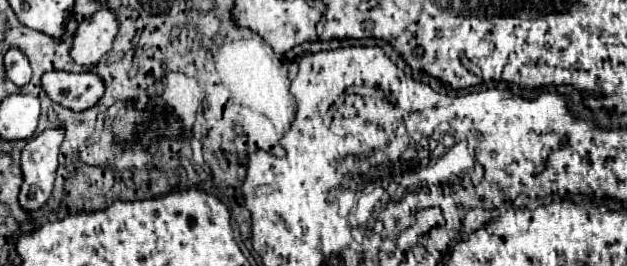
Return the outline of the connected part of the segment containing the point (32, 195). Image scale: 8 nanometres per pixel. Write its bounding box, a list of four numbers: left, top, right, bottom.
[20,127,64,211]

